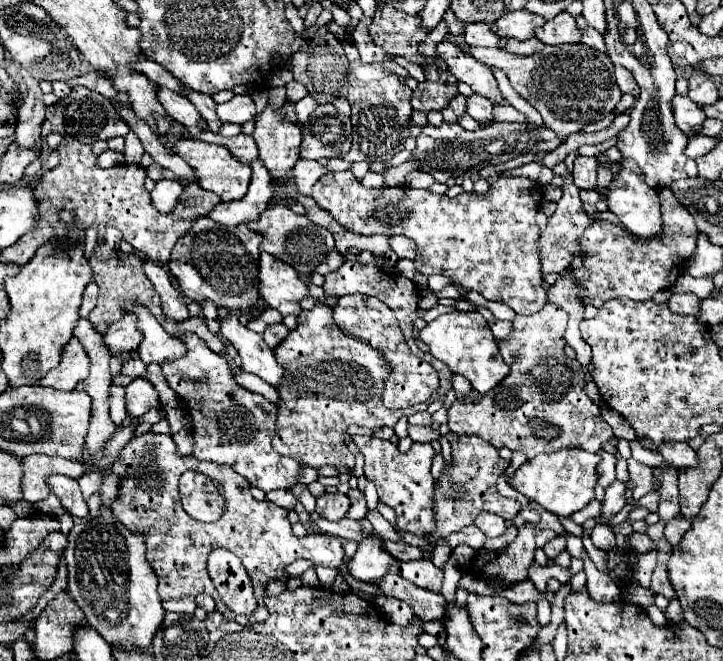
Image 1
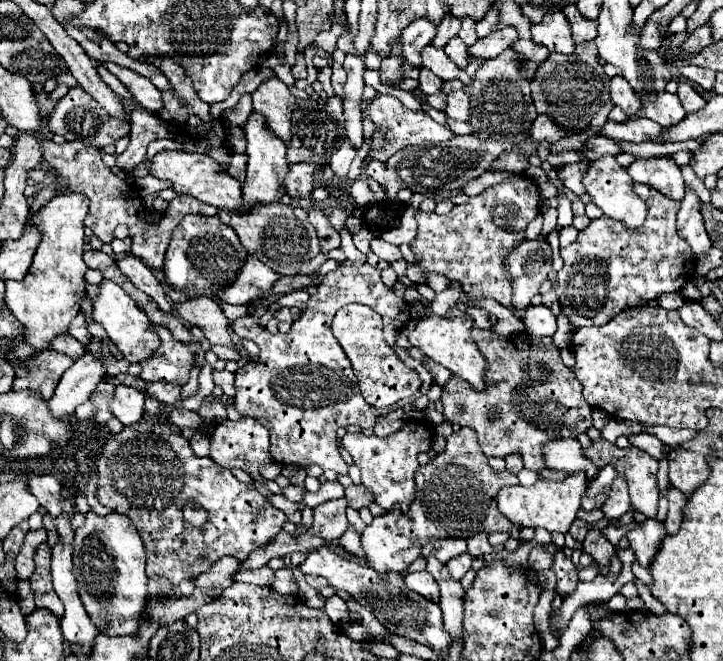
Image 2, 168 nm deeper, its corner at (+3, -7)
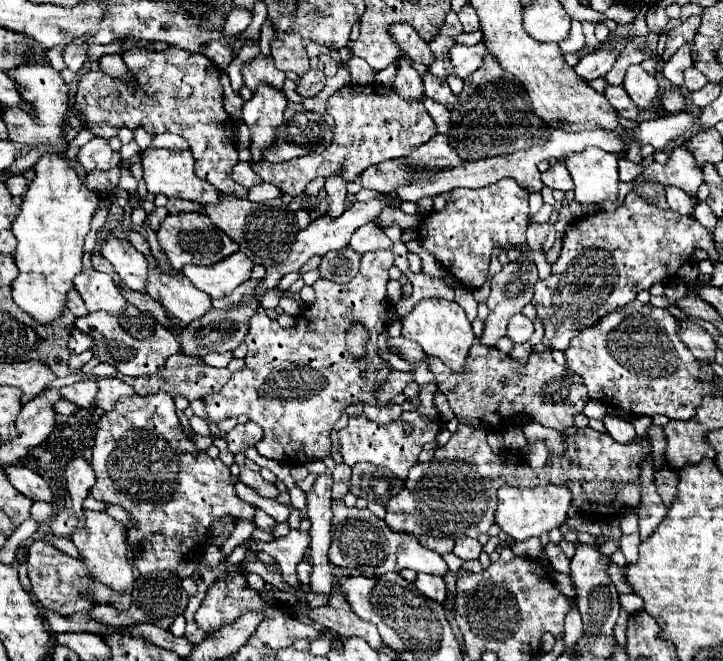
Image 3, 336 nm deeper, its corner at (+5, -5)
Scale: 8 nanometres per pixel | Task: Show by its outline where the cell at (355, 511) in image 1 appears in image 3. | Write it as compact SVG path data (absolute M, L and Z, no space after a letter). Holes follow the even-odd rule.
M372 464L354 466L352 478L350 478L350 492L368 502L386 506L388 500L394 494L398 494L398 490L404 488L404 482L398 480L392 472L390 472L390 476L384 476L384 474L380 476L380 472L390 472L390 470L382 470Z

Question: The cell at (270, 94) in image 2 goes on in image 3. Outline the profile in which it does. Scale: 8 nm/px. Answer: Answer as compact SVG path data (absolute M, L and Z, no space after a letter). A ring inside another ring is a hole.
M262 54L256 56L250 64L246 64L242 74L244 74L244 84L252 92L256 92L260 82L264 82L268 86L274 86L276 90L282 90L284 80L286 80L286 74L274 66L272 56L262 56Z

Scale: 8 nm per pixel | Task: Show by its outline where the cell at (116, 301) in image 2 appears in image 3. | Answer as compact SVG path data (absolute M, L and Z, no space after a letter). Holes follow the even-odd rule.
M86 270L74 278L74 286L86 302L88 312L104 310L110 314L124 314L124 306L128 306L128 300L120 294L110 274Z

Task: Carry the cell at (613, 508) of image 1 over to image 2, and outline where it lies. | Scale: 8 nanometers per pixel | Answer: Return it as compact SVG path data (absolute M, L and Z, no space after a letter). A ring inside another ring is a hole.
M590 530L584 544L582 544L582 552L592 556L592 562L598 566L600 574L606 576L608 574L608 566L614 558L614 546L602 536L600 530Z

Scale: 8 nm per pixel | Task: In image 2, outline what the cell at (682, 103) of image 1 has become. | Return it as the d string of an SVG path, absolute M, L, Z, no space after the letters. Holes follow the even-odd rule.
M656 92L654 102L648 102L648 100L642 100L642 102L644 102L644 116L658 122L664 128L678 124L686 116L676 94Z

